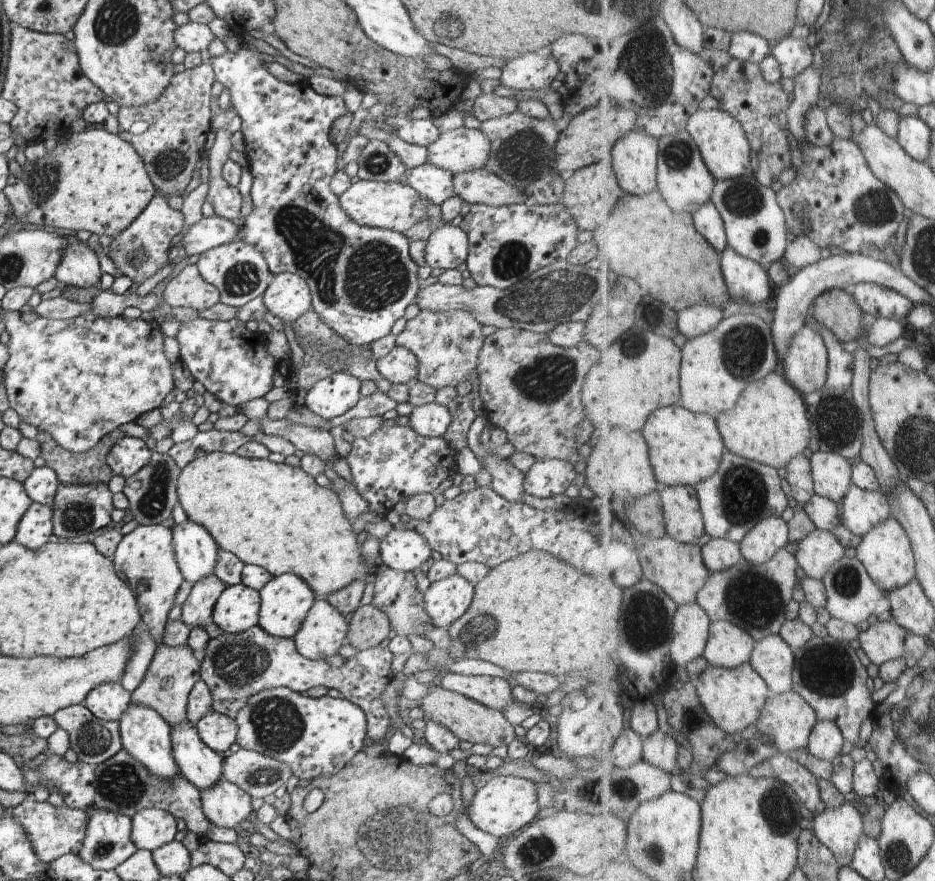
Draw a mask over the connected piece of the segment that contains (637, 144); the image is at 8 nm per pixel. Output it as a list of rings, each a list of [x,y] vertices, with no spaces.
[[[632,131],[617,143],[613,154],[616,173],[627,192],[646,195],[659,191],[660,138]]]

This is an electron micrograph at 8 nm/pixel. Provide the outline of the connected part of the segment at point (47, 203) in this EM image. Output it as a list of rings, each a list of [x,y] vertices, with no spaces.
[[[88,126],[84,132],[72,134],[66,142],[57,144],[52,150],[46,150],[46,154],[34,163],[27,161],[21,175],[13,187],[4,190],[10,205],[15,208],[19,222],[26,227],[34,224],[74,230],[80,236],[92,239],[104,235],[115,238],[146,209],[156,194],[156,188],[152,185],[138,152],[117,134],[110,134],[103,126]]]

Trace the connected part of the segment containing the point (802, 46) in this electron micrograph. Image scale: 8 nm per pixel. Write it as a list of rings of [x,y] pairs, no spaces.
[[[787,37],[772,50],[782,64],[785,77],[796,78],[814,64],[816,50],[808,44],[807,38]]]

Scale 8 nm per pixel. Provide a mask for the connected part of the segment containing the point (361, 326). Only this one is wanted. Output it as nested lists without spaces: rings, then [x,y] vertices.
[[[240,48],[236,54],[228,51],[217,57],[212,56],[208,62],[212,66],[215,80],[219,81],[224,88],[227,88],[229,95],[232,96],[231,109],[240,116],[241,132],[244,135],[244,143],[246,144],[245,154],[249,161],[249,170],[254,177],[254,183],[250,192],[254,206],[252,206],[250,216],[246,216],[240,222],[242,228],[240,230],[240,240],[245,244],[252,244],[262,254],[262,257],[266,258],[271,274],[290,272],[301,277],[308,284],[312,309],[319,315],[319,318],[326,326],[334,330],[335,333],[347,342],[350,342],[350,344],[366,347],[380,338],[391,335],[395,322],[402,318],[406,308],[415,302],[422,281],[418,277],[419,267],[409,254],[409,240],[404,238],[402,233],[392,230],[358,225],[338,206],[338,197],[329,188],[336,172],[336,159],[338,158],[337,146],[332,144],[332,140],[330,141],[330,131],[337,118],[350,112],[343,98],[317,94],[307,83],[287,84],[286,82],[280,82],[278,78],[272,76],[268,69],[265,68],[266,62],[262,64],[262,60],[256,56],[256,52],[248,50],[248,48]]]

